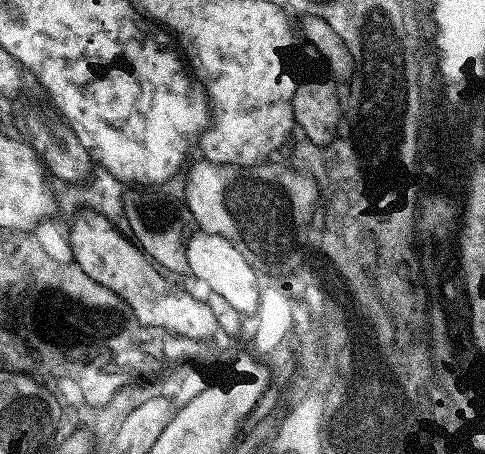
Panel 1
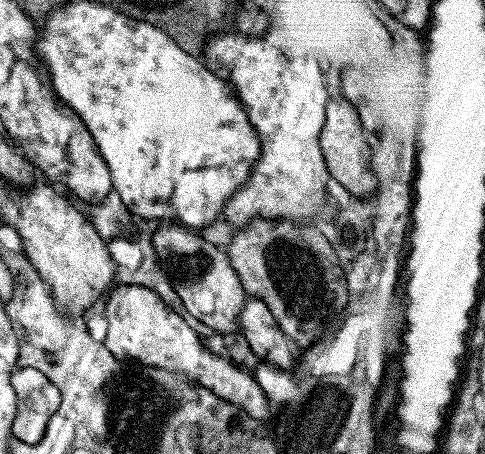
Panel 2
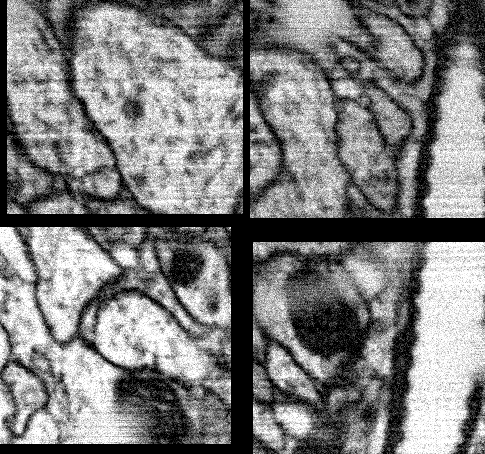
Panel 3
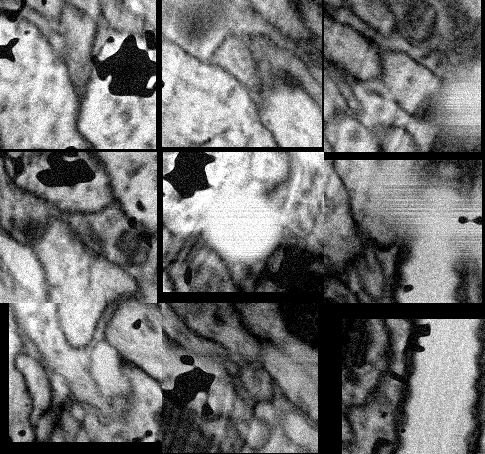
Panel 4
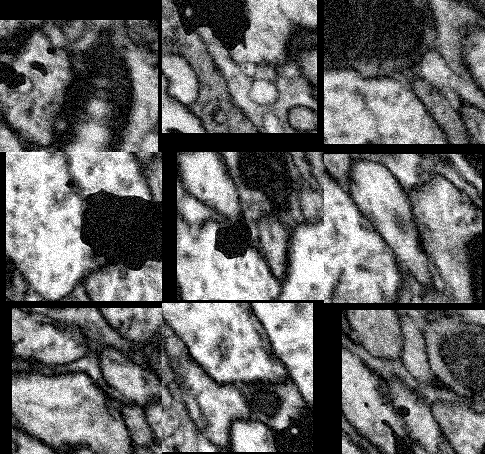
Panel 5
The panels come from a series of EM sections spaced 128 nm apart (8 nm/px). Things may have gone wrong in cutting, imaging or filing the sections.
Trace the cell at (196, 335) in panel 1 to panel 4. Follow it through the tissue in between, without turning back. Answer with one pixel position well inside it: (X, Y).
(161, 346)

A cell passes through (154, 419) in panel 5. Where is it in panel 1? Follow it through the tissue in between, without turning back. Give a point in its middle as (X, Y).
(226, 273)

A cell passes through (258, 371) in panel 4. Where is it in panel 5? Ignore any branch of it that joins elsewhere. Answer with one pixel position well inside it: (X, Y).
(140, 430)

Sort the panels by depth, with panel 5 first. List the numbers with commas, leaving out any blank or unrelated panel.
5, 4, 3, 2, 1

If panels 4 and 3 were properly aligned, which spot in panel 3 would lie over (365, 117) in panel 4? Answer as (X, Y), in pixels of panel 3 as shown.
(376, 109)

